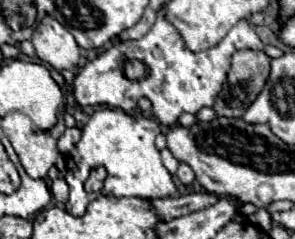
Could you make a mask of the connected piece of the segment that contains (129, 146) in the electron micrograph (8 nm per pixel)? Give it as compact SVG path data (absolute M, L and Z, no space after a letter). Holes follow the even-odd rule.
M104 107L96 110L88 124L82 128L82 138L78 140L72 154L66 156L66 182L69 186L69 198L66 202L66 210L72 216L84 214L88 204L100 194L116 197L168 198L176 192L176 186L172 182L170 172L160 162L160 152L154 146L156 134L160 134L162 128L152 118L132 118L120 108ZM96 166L104 166L108 176L104 180L104 188L100 192L86 192L84 182L88 180L90 172Z

